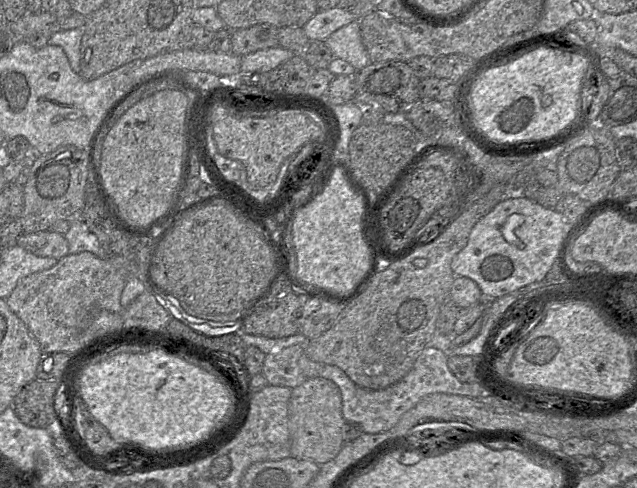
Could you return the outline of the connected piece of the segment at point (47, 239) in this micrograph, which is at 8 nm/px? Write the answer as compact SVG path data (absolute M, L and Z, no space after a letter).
M53 231L23 233L18 238L17 245L34 255L57 260L69 254L65 236Z

